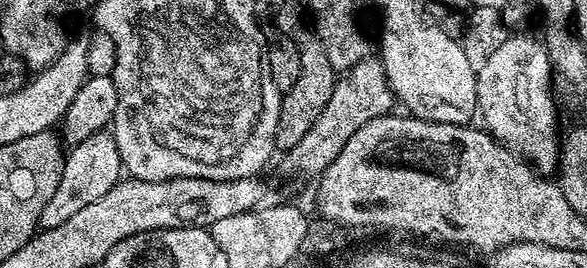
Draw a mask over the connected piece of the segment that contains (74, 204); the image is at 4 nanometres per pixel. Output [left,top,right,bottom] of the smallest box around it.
[38,132,123,230]

